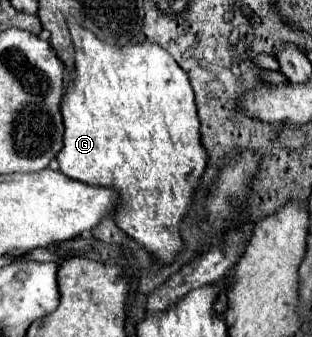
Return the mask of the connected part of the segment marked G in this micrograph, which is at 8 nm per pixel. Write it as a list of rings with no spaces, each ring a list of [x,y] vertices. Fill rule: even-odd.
[[[68,18],[68,28],[70,28],[70,36],[72,36],[72,46],[74,46],[74,68],[72,68],[72,82],[66,84],[64,88],[64,96],[62,96],[62,118],[64,118],[64,148],[60,150],[60,154],[56,156],[60,162],[60,170],[80,182],[86,184],[94,184],[94,186],[108,186],[118,190],[120,200],[118,200],[118,210],[116,210],[116,224],[128,234],[132,236],[136,242],[140,242],[146,250],[150,250],[158,262],[162,264],[170,264],[174,254],[180,250],[182,246],[182,238],[180,238],[180,222],[186,216],[188,208],[190,208],[190,198],[192,192],[198,186],[198,180],[206,168],[206,160],[208,154],[206,150],[200,146],[200,122],[198,122],[198,114],[196,114],[196,104],[194,104],[194,92],[188,80],[188,74],[178,68],[176,60],[162,48],[158,46],[158,42],[154,40],[146,40],[146,42],[128,42],[126,46],[110,46],[102,40],[98,40],[98,36],[94,36],[90,30],[86,30],[84,26],[80,26],[78,22],[74,22],[74,18]]]

